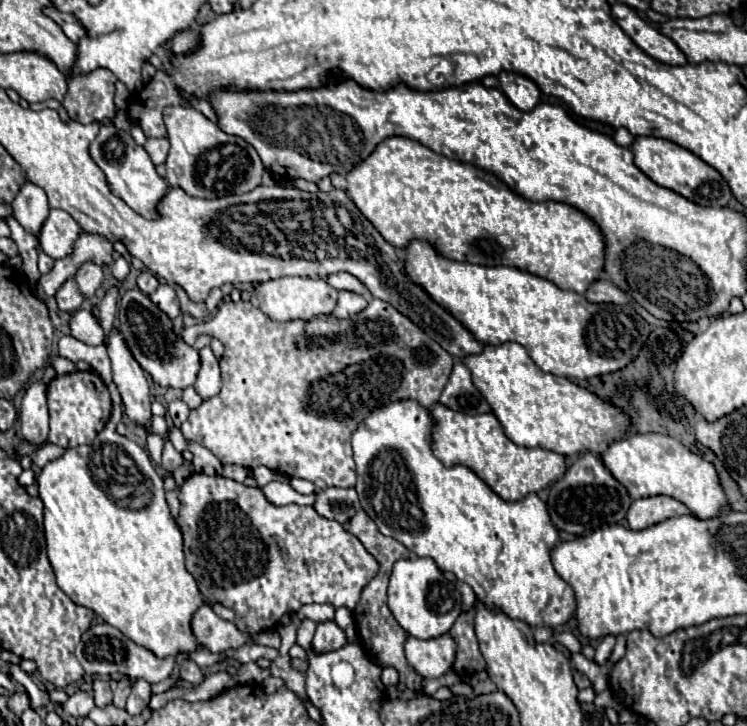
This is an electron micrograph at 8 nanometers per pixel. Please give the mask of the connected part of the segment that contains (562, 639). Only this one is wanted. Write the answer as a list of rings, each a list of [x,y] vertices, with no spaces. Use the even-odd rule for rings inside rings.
[[[562,632],[562,634],[555,635],[555,640],[565,646],[571,653],[582,651],[580,641],[570,632]]]

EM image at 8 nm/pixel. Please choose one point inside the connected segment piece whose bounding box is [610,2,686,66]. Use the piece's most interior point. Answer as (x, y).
(660, 47)

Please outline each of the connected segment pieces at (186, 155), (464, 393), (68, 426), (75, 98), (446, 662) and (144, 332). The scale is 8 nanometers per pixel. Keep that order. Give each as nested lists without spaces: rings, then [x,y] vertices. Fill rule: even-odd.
[[[166,106],[164,122],[170,140],[170,154],[166,160],[166,180],[170,186],[178,186],[194,198],[212,200],[230,194],[246,194],[262,184],[266,168],[254,146],[246,140],[226,134],[218,124],[190,106]]]
[[[456,362],[452,376],[442,390],[440,402],[446,404],[448,408],[464,414],[484,414],[490,412],[490,404],[484,400],[484,396],[474,388],[470,380],[470,370],[462,364]]]
[[[74,372],[58,376],[48,384],[48,410],[50,410],[50,436],[48,442],[62,448],[82,446],[92,442],[110,418],[110,394],[106,384],[96,372]]]
[[[94,70],[86,76],[72,76],[68,80],[68,94],[62,106],[70,118],[80,124],[112,118],[116,76],[110,70]]]
[[[448,634],[430,640],[408,636],[404,644],[404,654],[408,666],[412,666],[422,678],[440,678],[452,668],[456,644]]]
[[[126,290],[118,304],[118,328],[126,338],[128,348],[132,350],[134,358],[146,370],[156,384],[172,386],[172,388],[188,388],[196,382],[200,370],[200,354],[190,348],[174,330],[174,324],[162,310],[158,310],[152,300],[142,294],[140,290]]]

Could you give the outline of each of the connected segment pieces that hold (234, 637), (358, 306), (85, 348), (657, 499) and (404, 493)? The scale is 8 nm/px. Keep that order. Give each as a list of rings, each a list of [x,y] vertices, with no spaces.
[[[204,604],[192,618],[192,630],[198,642],[210,652],[224,652],[230,648],[240,648],[242,644],[264,644],[280,648],[280,634],[276,630],[266,630],[256,636],[240,632],[234,622],[228,622],[214,614],[212,606]]]
[[[338,292],[338,302],[336,302],[336,308],[334,308],[334,316],[336,318],[350,318],[354,314],[358,314],[360,310],[366,308],[366,300],[360,296],[360,294],[354,294],[354,292]]]
[[[62,336],[58,342],[58,352],[62,358],[68,358],[72,362],[98,360],[98,366],[102,366],[102,376],[110,374],[108,352],[104,346],[88,346],[88,344],[84,344],[72,336]]]
[[[650,496],[650,498],[634,500],[626,514],[626,520],[632,530],[644,530],[658,522],[664,522],[666,518],[674,518],[682,514],[690,514],[690,510],[682,502],[670,496]]]
[[[400,400],[400,402],[392,402],[384,408],[378,408],[374,410],[362,424],[360,428],[352,434],[352,448],[354,448],[354,460],[356,460],[356,472],[358,472],[358,482],[356,482],[356,492],[360,496],[360,502],[362,502],[362,510],[376,522],[378,530],[384,534],[384,536],[390,536],[398,542],[402,542],[410,552],[414,552],[416,556],[430,556],[434,558],[434,562],[438,564],[438,568],[442,572],[452,572],[458,580],[466,582],[476,598],[480,602],[484,602],[490,610],[494,612],[504,612],[508,618],[516,618],[516,620],[522,620],[526,622],[528,626],[548,626],[548,628],[554,628],[554,626],[562,626],[566,624],[572,616],[574,616],[574,610],[576,610],[576,598],[574,598],[574,590],[556,574],[552,562],[550,562],[550,552],[552,548],[558,544],[558,530],[554,528],[554,524],[550,522],[550,516],[548,516],[548,510],[546,510],[546,504],[538,498],[538,494],[528,494],[526,498],[518,500],[518,502],[506,502],[502,500],[488,484],[484,484],[472,470],[468,470],[466,466],[452,466],[452,468],[446,468],[434,454],[432,454],[432,448],[430,448],[430,428],[432,428],[432,416],[426,408],[422,408],[418,402],[414,400]]]

